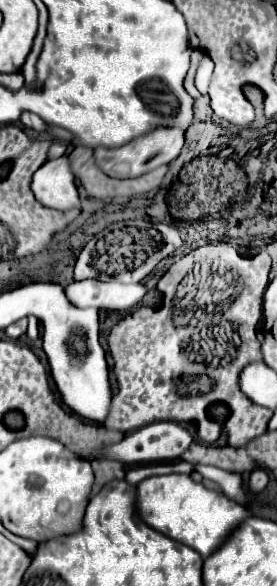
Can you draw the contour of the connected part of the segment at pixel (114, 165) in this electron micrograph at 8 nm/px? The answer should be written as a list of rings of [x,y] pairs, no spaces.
[[[154,130],[152,134],[146,134],[144,138],[136,138],[128,142],[126,146],[120,146],[114,150],[108,150],[108,148],[94,150],[94,156],[100,170],[108,174],[110,178],[138,178],[138,176],[148,174],[150,170],[156,170],[158,166],[170,164],[180,154],[182,146],[184,146],[182,130]]]

